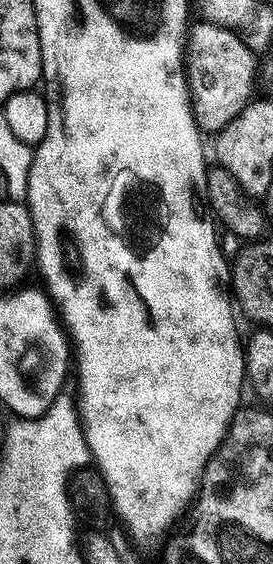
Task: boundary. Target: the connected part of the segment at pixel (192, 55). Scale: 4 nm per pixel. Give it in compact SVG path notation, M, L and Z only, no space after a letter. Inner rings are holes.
M198 21L189 28L184 52L186 86L190 89L190 107L198 130L203 133L217 133L228 125L252 102L256 91L255 52L251 51L235 31L224 29L215 23Z

